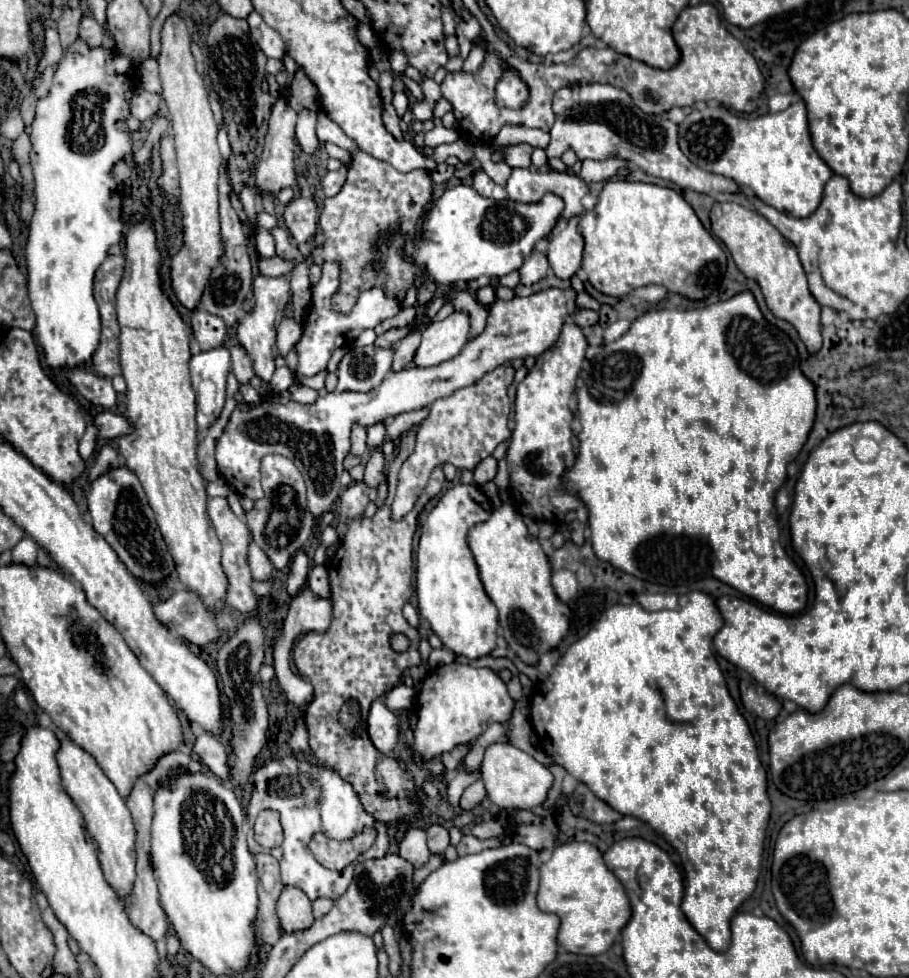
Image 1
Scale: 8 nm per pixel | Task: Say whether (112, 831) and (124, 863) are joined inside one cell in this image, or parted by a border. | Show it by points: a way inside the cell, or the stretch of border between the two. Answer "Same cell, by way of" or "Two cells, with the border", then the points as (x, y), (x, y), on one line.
Same cell, by way of (116, 847)

